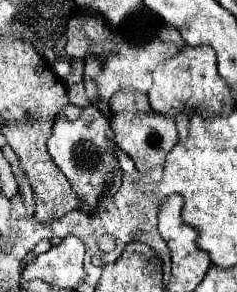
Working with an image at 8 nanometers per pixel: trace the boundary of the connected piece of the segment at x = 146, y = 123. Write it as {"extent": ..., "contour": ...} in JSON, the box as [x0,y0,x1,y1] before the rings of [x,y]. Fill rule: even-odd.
{"extent":[109,90,177,172],"contour":[[[119,90],[109,100],[111,108],[111,130],[115,134],[115,144],[131,156],[137,170],[149,172],[157,166],[163,166],[165,156],[177,144],[177,130],[173,116],[157,114],[151,110],[147,102],[147,94],[139,94],[135,90]]]}

